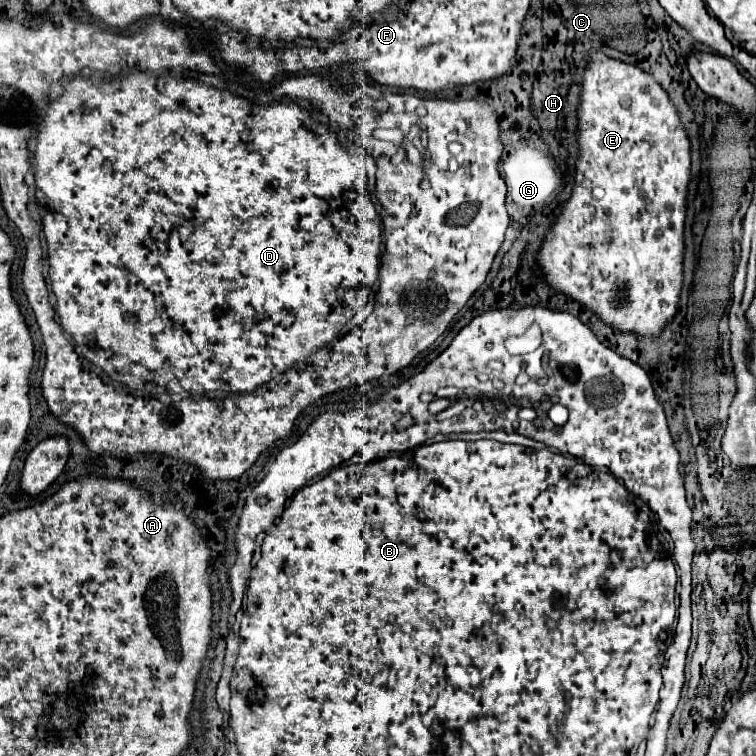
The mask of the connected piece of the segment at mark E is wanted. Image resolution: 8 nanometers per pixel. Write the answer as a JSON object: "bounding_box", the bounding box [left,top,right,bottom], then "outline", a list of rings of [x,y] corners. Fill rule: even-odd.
{"bounding_box":[537,51,691,337],"outline":[[[591,51],[585,73],[581,79],[581,91],[579,91],[579,107],[577,107],[577,161],[575,161],[575,177],[573,177],[573,193],[563,203],[561,213],[551,223],[549,231],[545,233],[545,239],[541,241],[541,249],[537,253],[537,275],[551,285],[557,293],[563,293],[571,297],[573,301],[579,301],[581,305],[589,307],[605,325],[609,325],[615,331],[621,333],[635,333],[641,337],[659,337],[659,333],[675,319],[679,311],[679,295],[683,287],[683,255],[685,255],[685,211],[687,211],[687,193],[689,193],[689,181],[691,181],[691,141],[687,137],[687,131],[679,119],[679,113],[669,97],[669,93],[653,79],[651,73],[639,69],[637,65],[629,65],[617,59],[607,57],[601,51]],[[595,189],[603,189],[601,197],[595,197]]]}

